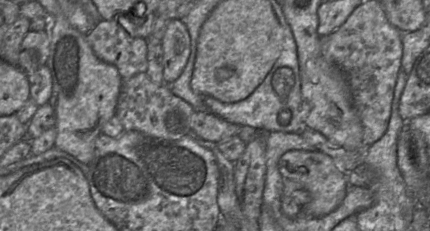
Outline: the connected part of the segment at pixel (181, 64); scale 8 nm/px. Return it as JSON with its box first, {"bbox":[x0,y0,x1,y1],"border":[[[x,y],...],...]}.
{"bbox":[161,20,190,86],"border":[[[168,20],[161,46],[163,50],[163,78],[168,86],[181,75],[190,54],[190,36],[182,20]]]}

